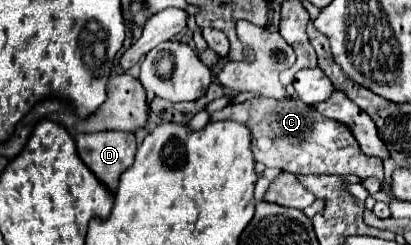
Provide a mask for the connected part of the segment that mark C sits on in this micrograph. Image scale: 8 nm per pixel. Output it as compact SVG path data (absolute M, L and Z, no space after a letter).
M253 98L239 104L231 104L231 120L247 124L253 134L255 160L265 166L287 170L293 174L337 174L383 180L383 162L373 156L365 156L351 134L351 130L337 120L319 116L313 106L301 100L271 100Z

